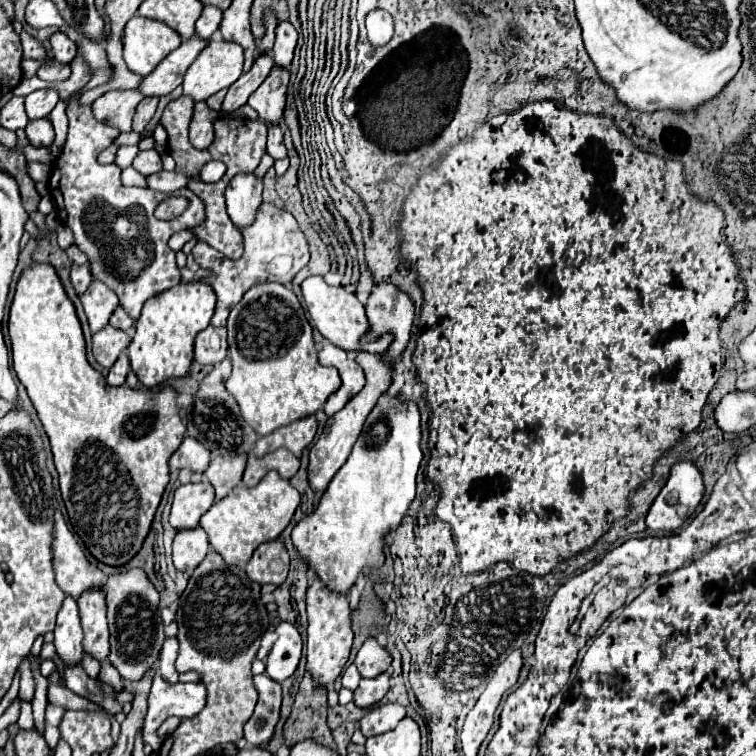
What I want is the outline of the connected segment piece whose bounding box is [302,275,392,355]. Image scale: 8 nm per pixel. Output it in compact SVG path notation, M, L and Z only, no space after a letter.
M308 277L302 283L302 293L306 299L306 307L308 313L314 319L316 329L322 333L322 337L326 337L332 345L342 347L346 351L368 351L374 355L386 355L390 343L392 343L392 333L382 333L376 341L364 341L362 337L370 331L366 313L364 313L364 305L358 301L358 297L350 291L346 291L344 287L332 287L324 281L324 277Z

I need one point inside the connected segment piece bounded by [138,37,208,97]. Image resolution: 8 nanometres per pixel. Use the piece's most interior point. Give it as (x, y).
(164, 79)

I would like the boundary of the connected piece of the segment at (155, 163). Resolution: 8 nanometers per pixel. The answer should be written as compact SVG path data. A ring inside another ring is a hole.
M148 149L148 151L140 151L136 155L136 159L132 161L132 167L138 173L142 173L144 177L150 177L152 173L162 171L162 161L160 161L160 155L154 149Z

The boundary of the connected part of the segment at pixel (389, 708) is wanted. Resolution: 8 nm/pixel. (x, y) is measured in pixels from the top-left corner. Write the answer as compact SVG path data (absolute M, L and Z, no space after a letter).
M386 703L372 707L360 721L360 731L364 737L374 737L394 729L406 717L406 709L398 703Z

